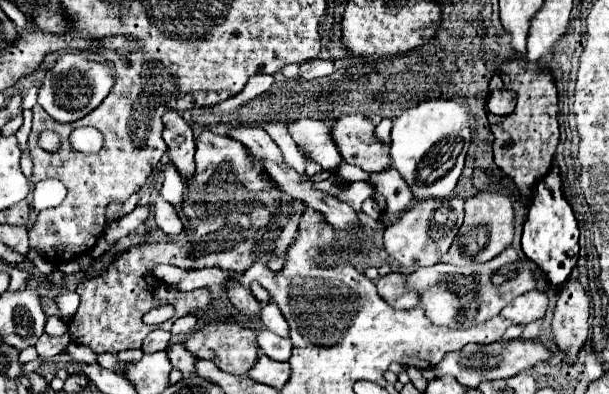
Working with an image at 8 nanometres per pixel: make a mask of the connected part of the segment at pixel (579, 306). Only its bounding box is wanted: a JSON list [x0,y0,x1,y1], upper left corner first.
[552,281,588,365]

